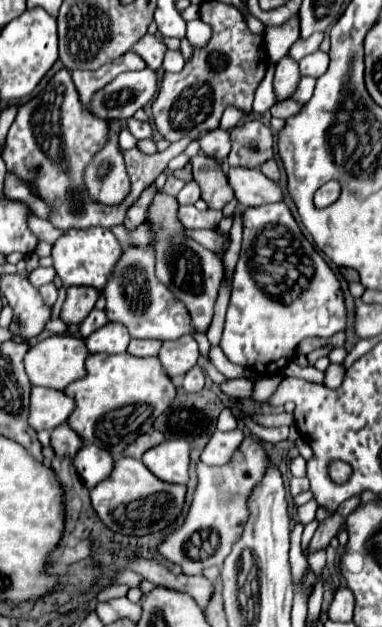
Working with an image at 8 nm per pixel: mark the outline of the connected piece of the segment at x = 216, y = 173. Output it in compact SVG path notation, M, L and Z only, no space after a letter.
M197 153L191 163L193 177L201 187L201 199L209 205L209 209L223 209L233 199L233 189L221 165L205 153Z

